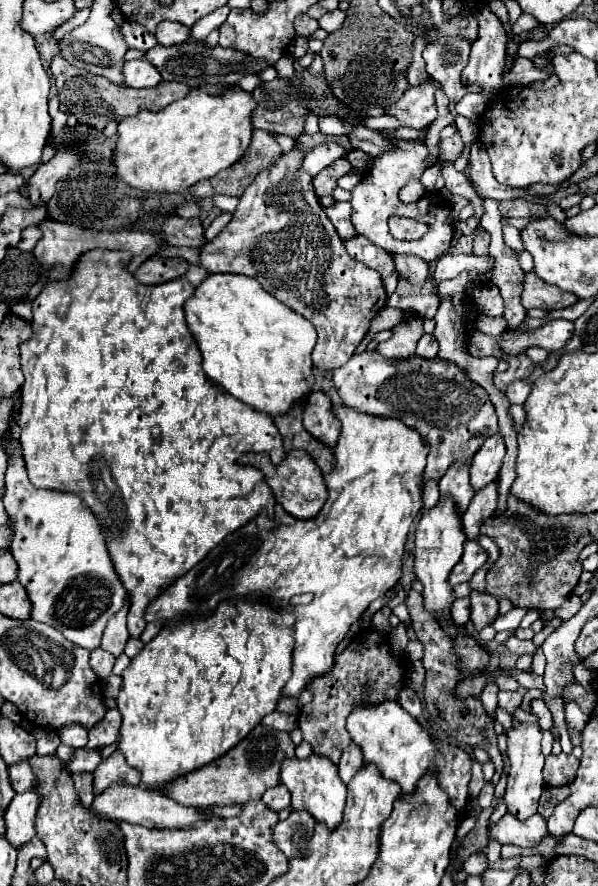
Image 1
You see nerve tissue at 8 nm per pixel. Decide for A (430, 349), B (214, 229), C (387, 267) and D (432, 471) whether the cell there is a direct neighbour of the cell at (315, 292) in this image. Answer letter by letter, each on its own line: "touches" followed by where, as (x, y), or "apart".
A: apart
B: touches (221, 230)
C: touches (360, 261)
D: touches (343, 364)

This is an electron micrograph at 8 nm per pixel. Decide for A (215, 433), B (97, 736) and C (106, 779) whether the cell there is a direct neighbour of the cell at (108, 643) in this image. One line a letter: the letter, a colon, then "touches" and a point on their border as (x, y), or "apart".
A: touches (126, 617)
B: apart
C: apart

